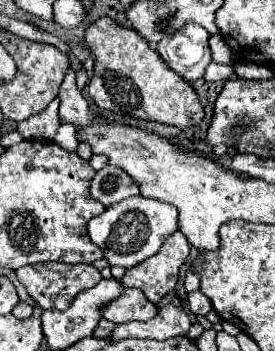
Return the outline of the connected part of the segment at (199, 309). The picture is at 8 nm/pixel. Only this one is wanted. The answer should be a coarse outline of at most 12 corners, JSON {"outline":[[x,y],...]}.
{"outline":[[200,290],[188,294],[192,314],[206,316],[210,300]]}

